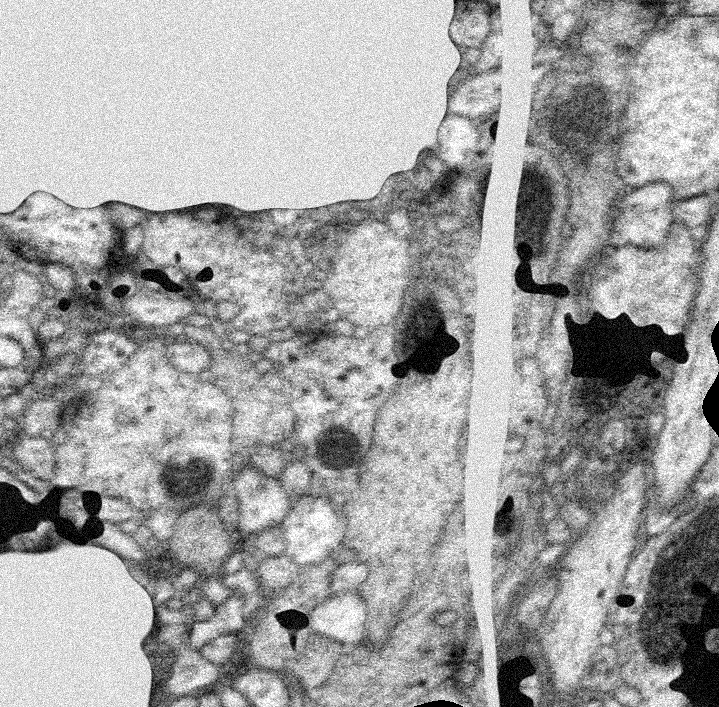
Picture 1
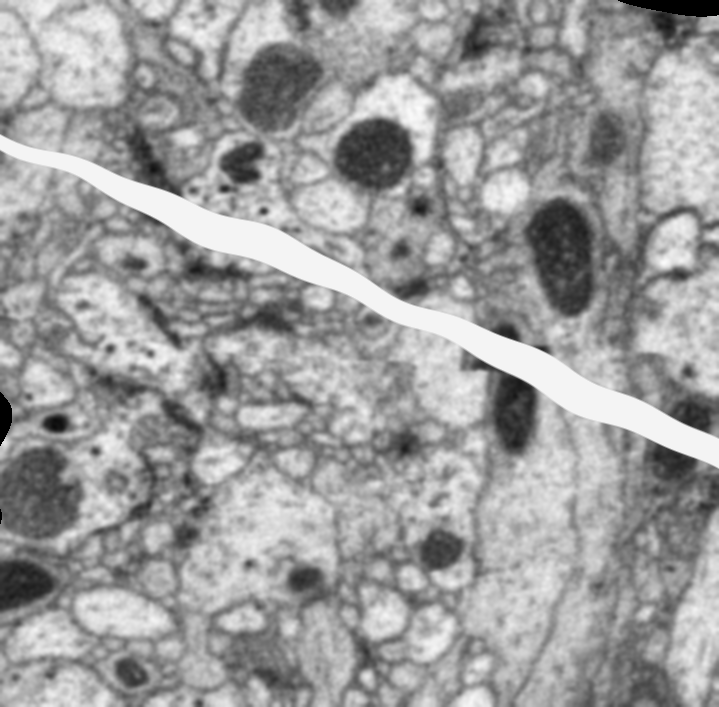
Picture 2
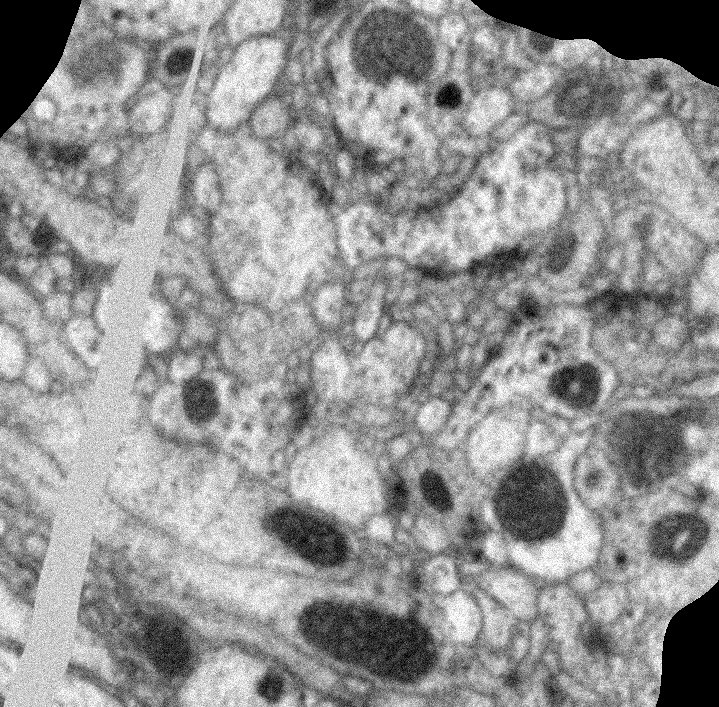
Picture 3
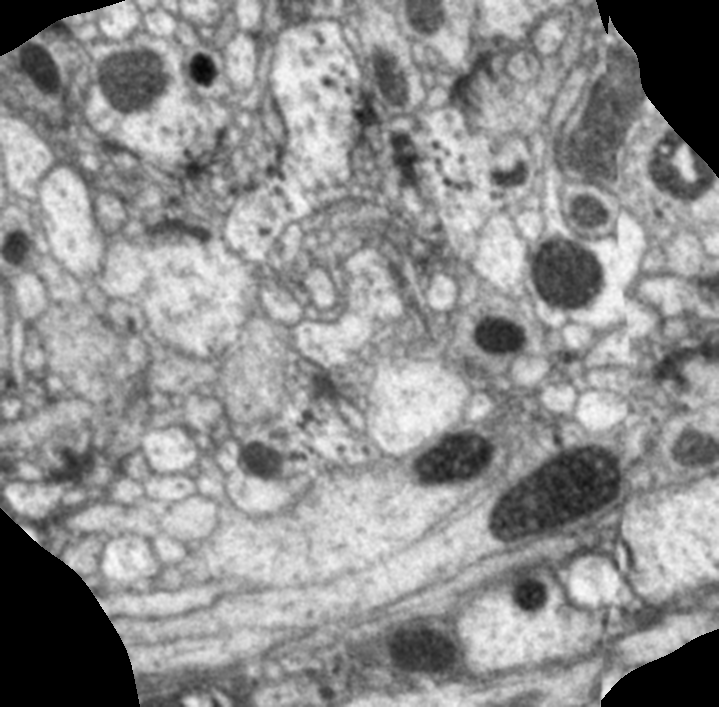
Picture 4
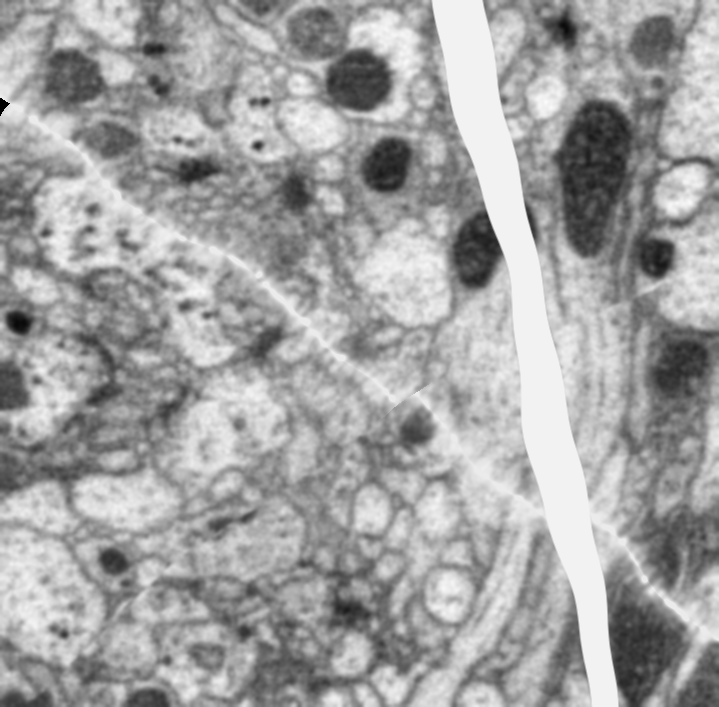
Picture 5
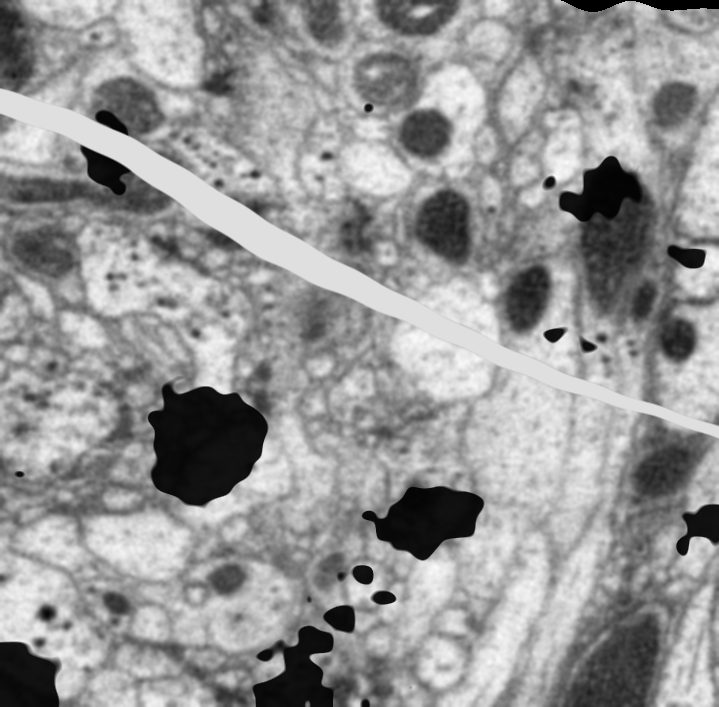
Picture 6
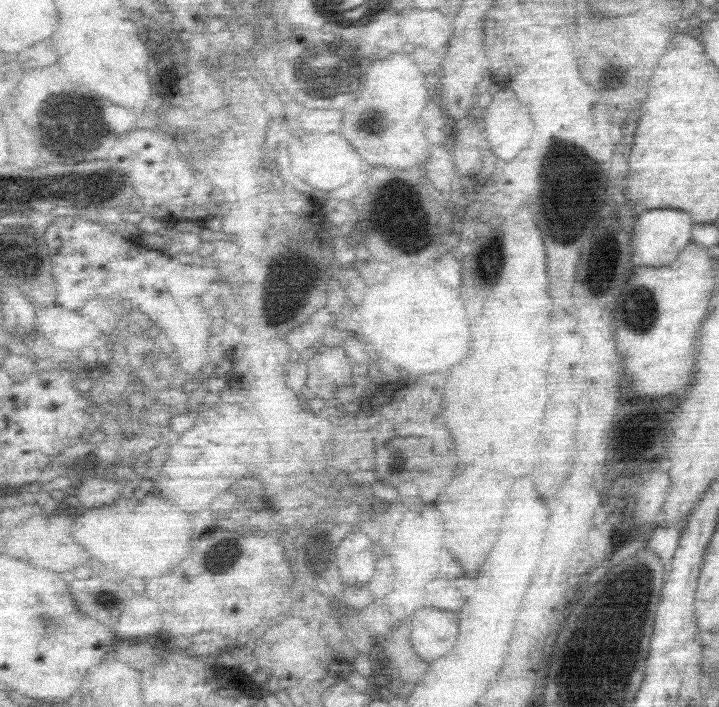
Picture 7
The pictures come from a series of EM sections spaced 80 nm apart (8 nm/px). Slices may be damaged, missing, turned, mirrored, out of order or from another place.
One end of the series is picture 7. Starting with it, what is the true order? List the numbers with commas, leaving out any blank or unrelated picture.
7, 6, 5, 4, 3, 2, 1

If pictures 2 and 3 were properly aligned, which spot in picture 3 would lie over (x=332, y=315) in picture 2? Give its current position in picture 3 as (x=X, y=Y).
(x=414, y=413)

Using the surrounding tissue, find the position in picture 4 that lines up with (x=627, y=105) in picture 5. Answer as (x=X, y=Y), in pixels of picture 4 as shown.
(x=638, y=458)

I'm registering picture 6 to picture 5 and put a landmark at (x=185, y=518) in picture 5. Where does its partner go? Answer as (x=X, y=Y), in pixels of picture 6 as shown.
(x=186, y=568)

